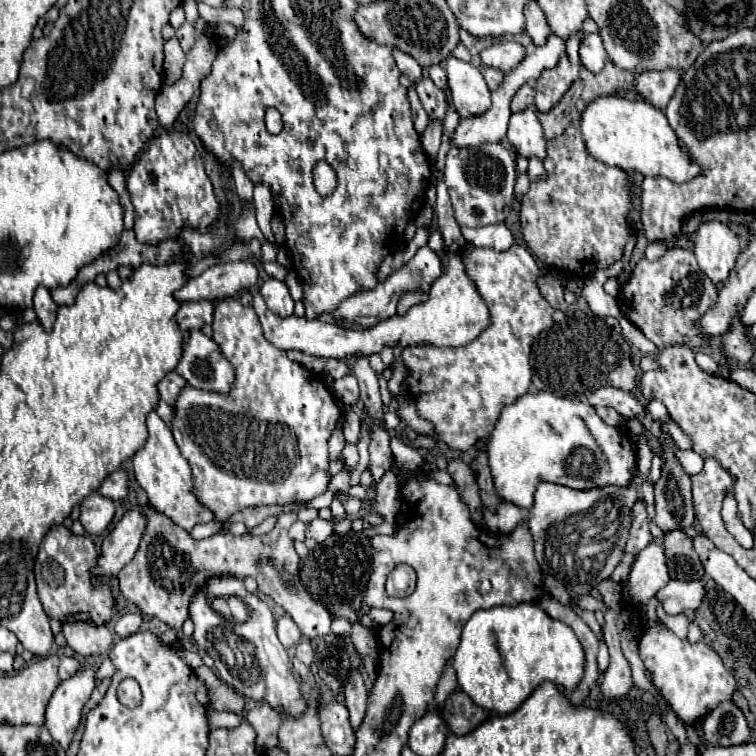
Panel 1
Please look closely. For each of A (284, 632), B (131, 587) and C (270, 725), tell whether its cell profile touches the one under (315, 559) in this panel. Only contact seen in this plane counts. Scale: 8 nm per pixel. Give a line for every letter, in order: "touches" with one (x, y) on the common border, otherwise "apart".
A: apart
B: touches (309, 592)
C: apart

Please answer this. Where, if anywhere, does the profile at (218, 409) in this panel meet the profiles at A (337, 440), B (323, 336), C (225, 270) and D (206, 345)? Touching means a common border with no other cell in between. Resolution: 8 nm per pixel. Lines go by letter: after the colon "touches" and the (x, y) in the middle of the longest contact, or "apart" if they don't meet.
A: touches (329, 439)
B: touches (263, 333)
C: touches (225, 297)
D: touches (231, 366)

